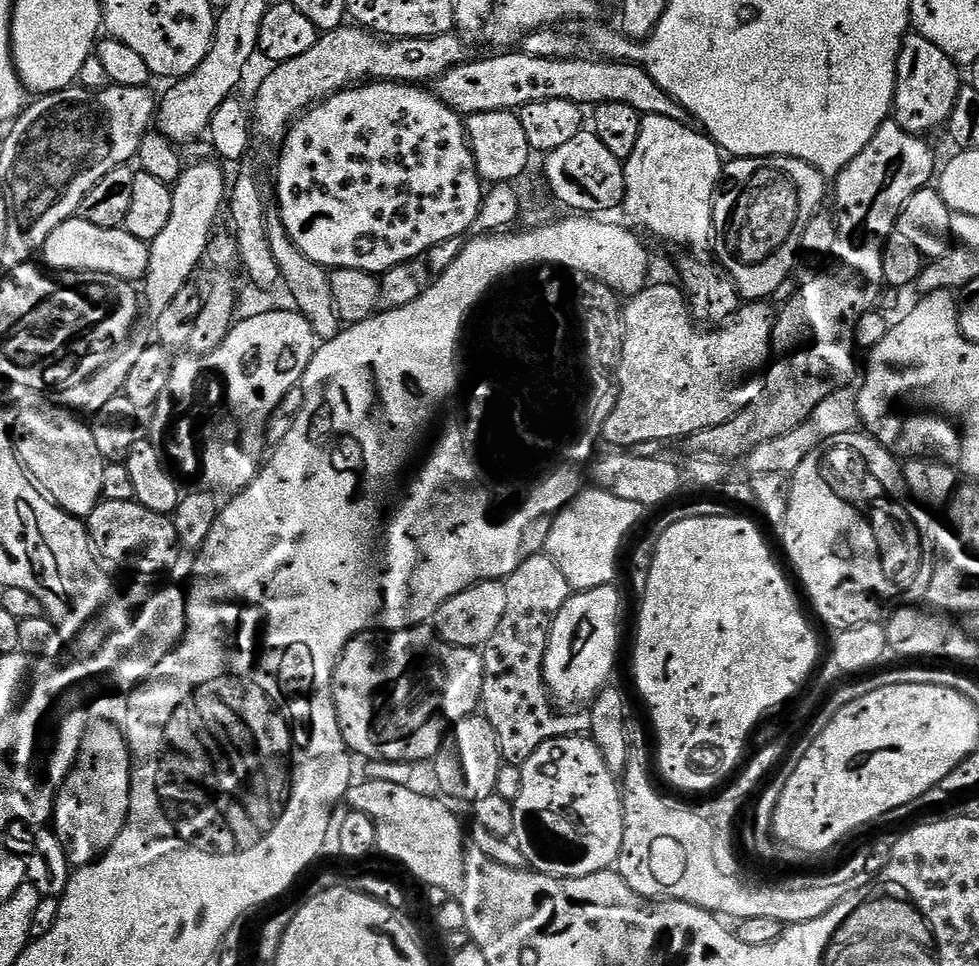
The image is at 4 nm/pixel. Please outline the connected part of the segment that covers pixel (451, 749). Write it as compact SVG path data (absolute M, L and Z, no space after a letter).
M483 714L462 718L462 722L455 724L450 734L445 736L440 753L434 757L435 764L436 784L445 792L443 795L449 801L461 800L468 806L475 806L482 802L482 798L496 795L502 757L494 726L490 726L490 722Z

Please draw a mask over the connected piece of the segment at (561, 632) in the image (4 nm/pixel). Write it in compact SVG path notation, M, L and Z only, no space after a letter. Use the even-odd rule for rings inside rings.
M610 583L594 590L576 592L568 597L566 606L558 610L544 659L544 683L548 686L548 695L557 705L587 705L601 690L609 687L611 680L608 679L616 668L616 655L620 652L620 592L616 587L615 583Z

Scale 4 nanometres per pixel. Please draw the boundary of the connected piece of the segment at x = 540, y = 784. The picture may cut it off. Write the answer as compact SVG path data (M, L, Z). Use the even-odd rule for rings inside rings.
M591 735L542 742L521 770L521 793L513 803L514 842L535 871L563 880L609 871L622 850L624 798Z

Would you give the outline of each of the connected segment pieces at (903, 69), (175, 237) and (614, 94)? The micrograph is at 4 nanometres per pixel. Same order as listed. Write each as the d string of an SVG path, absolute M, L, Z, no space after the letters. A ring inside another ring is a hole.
M919 34L905 36L896 67L895 123L900 124L902 130L906 130L915 136L927 137L928 132L936 132L939 128L941 131L947 125L950 114L954 110L954 102L962 87L960 72L961 69L958 65L945 52L938 50L938 46L934 46L934 42L930 42L930 38L922 38Z
M191 164L185 167L176 184L171 185L174 206L162 234L150 241L150 266L142 281L142 316L148 322L162 318L170 302L193 279L196 267L205 259L208 243L217 231L220 212L225 211L230 184L216 164Z
M504 50L501 56L492 56L489 60L472 60L454 66L446 74L442 74L434 81L434 91L436 96L446 106L450 106L454 111L459 112L461 117L467 118L474 114L483 112L511 112L525 108L534 102L546 102L547 100L569 100L581 106L595 106L597 104L609 104L618 102L630 106L634 111L644 116L661 116L670 118L679 124L691 125L693 118L685 108L677 102L650 74L645 68L641 68L635 62L621 62L609 60L607 58L591 58L592 60L554 59L544 57L531 57L519 50Z

